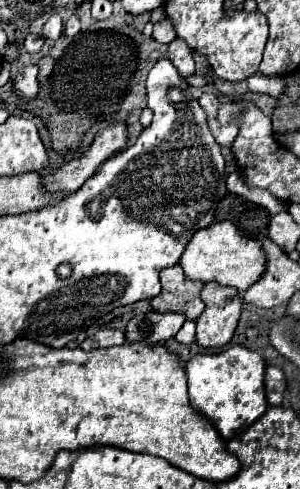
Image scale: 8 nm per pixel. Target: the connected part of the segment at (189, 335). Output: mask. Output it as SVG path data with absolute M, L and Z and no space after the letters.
M187 320L183 324L183 328L175 334L175 340L181 342L181 344L191 344L195 342L195 322L193 320Z

